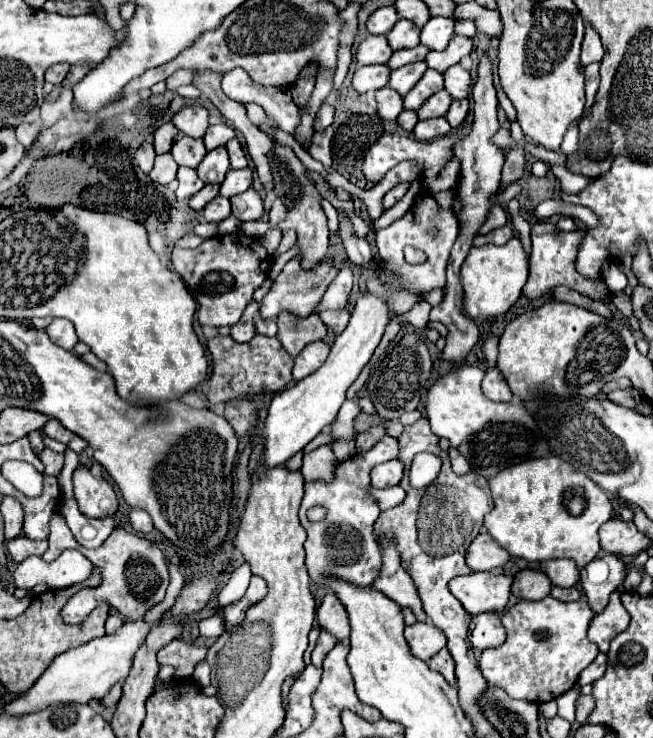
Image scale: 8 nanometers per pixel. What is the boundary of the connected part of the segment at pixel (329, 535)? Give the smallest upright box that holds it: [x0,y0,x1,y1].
[299,435,399,585]

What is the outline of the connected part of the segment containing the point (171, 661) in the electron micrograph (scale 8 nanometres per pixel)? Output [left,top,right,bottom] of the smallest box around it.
[157,639,207,679]

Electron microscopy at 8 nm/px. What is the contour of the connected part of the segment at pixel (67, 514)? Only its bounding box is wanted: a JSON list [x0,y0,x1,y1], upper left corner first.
[61,499,115,547]

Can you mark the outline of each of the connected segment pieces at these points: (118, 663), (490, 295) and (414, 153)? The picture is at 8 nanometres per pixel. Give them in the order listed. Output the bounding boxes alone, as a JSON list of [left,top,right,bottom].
[[5,619,159,715],[461,237,527,317],[362,135,461,295]]

